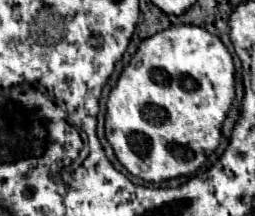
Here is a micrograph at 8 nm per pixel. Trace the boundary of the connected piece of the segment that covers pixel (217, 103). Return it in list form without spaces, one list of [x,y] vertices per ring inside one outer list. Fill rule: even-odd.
[[[172,25],[140,43],[106,99],[106,139],[116,159],[144,181],[160,183],[194,173],[220,143],[222,121],[234,101],[234,63],[222,41],[198,25]]]

